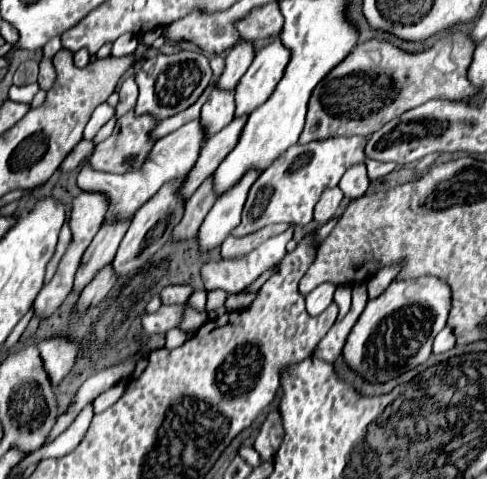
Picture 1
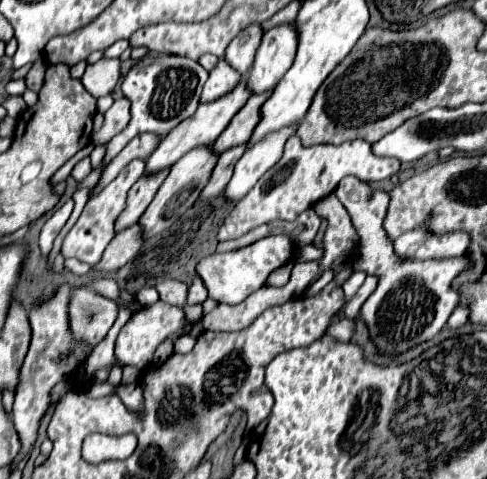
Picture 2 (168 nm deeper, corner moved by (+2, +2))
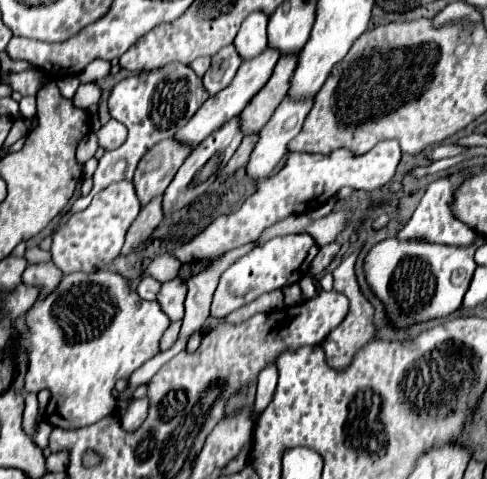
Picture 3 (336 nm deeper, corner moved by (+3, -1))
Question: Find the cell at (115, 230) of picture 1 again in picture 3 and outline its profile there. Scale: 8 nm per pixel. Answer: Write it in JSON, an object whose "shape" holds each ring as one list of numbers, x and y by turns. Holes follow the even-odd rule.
{"shape":[[166,140,156,144,136,168,134,174,134,186,136,192,140,192,140,204,146,206,152,198,160,196,168,182,174,178,176,170,182,166,184,158,190,152,184,150,184,146,176,146,176,142]]}

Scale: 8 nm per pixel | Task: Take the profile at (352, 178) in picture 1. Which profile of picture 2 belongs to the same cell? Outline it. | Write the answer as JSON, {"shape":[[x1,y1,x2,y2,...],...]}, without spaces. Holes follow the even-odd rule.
{"shape":[[345,177,341,179,341,183,335,189,337,199,345,205,351,223,361,239,361,247,357,251,355,257,355,267,361,267,361,271,365,271,367,275,377,275,377,289,373,291,373,295,369,295,369,299,363,303,361,307,361,317,365,319,371,339,375,341,377,349,381,353,401,353,407,351,411,347,415,347,421,341,427,341,431,337,435,337,445,325,449,315,453,313,453,309,459,303,459,291,453,287,453,281,469,269,469,259,467,255,461,257,449,257,449,259,425,259,425,261,413,261,413,259,401,259,397,257,397,253,393,251,393,241,387,237,385,229,383,229,383,219,385,219,385,211,389,207,389,193,381,191,381,189,371,189,367,183,359,181,357,177]]}

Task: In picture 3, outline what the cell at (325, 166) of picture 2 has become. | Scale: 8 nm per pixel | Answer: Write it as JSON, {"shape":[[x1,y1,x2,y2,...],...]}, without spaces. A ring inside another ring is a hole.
{"shape":[[396,140,380,142,366,154,354,154,344,148,334,150,332,154,290,152,286,164,276,174,268,176,266,180,260,180,256,184,256,192,244,200,238,212,216,218,216,222,212,222,208,230,200,232,192,242,180,246,180,250,176,250,176,258,180,262,218,258,220,254,232,248,256,240,260,232,274,222,320,208,324,202,336,196,338,190,344,186,352,186,356,190,376,190,394,178,398,162,400,162,400,146]]}

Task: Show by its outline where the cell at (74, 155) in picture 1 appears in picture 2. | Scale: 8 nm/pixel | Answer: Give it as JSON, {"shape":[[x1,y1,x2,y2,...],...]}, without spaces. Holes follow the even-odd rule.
{"shape":[[87,157,87,159,83,159,81,163,75,165,75,169,73,169,71,175,73,175,75,181,83,181,83,179,91,173,91,169,93,169,93,167,91,167,91,161,89,161,89,157]]}

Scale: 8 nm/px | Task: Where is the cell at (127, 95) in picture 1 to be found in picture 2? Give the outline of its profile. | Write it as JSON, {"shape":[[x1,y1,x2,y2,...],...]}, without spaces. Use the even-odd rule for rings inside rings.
{"shape":[[121,97,103,115,103,127,93,133,93,143,95,145,105,145,109,139,113,139,113,135,117,135,117,133,121,133,125,129,129,119,131,119,129,117,129,101]]}

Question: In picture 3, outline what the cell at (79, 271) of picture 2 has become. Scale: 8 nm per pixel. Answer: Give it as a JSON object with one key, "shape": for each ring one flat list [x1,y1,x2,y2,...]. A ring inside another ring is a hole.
{"shape":[[39,247,27,249,25,252,25,259,30,264,52,261,50,252,43,251]]}

